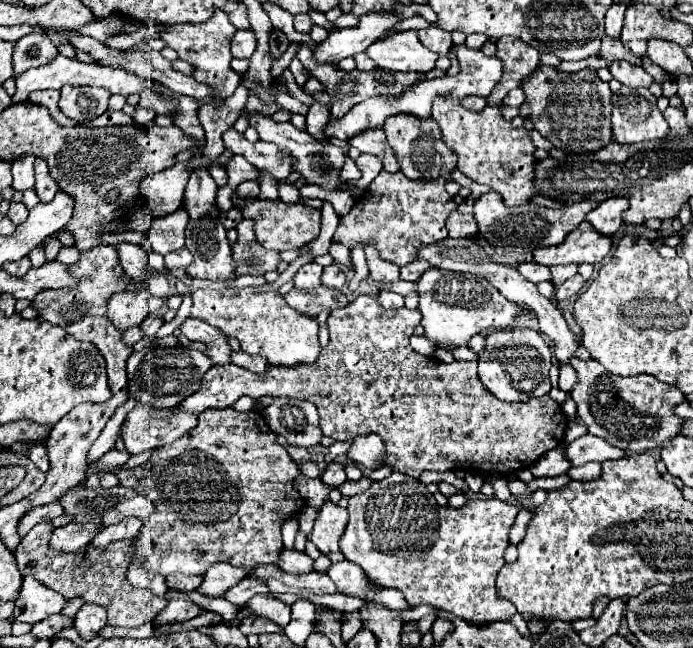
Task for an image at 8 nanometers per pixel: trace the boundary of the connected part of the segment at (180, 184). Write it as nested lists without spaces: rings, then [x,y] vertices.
[[[177,162],[165,172],[147,176],[141,182],[143,196],[151,204],[151,216],[167,216],[181,206],[183,188],[187,184],[187,164]]]

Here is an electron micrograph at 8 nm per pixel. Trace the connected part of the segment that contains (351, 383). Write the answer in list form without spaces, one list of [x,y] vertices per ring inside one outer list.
[[[357,296],[347,304],[347,308],[331,312],[327,322],[329,344],[321,348],[315,364],[303,364],[303,368],[271,368],[269,364],[263,376],[255,376],[255,372],[247,372],[233,362],[217,364],[207,372],[207,376],[203,376],[201,388],[173,410],[191,414],[201,414],[207,408],[223,410],[241,396],[251,396],[255,400],[263,396],[307,400],[317,406],[321,416],[321,432],[325,436],[331,436],[335,442],[347,442],[357,436],[377,434],[385,444],[383,466],[413,478],[419,478],[423,470],[465,470],[481,476],[507,478],[523,468],[533,466],[545,452],[553,450],[565,438],[567,416],[549,394],[525,402],[501,402],[499,398],[491,396],[487,388],[483,388],[475,362],[455,360],[451,364],[443,364],[433,356],[429,358],[413,352],[409,338],[415,326],[421,322],[419,310],[385,310],[375,296]]]

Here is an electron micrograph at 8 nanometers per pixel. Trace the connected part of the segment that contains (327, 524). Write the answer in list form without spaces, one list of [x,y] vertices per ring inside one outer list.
[[[325,500],[325,504],[319,508],[313,532],[309,534],[309,540],[321,550],[321,554],[329,556],[331,562],[345,560],[343,552],[339,550],[339,538],[345,532],[349,520],[349,512],[335,506],[331,500]]]

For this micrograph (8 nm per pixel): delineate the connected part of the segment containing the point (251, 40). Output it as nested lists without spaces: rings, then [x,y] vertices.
[[[237,30],[235,36],[231,38],[231,54],[235,58],[251,58],[255,52],[255,34],[251,30]]]

